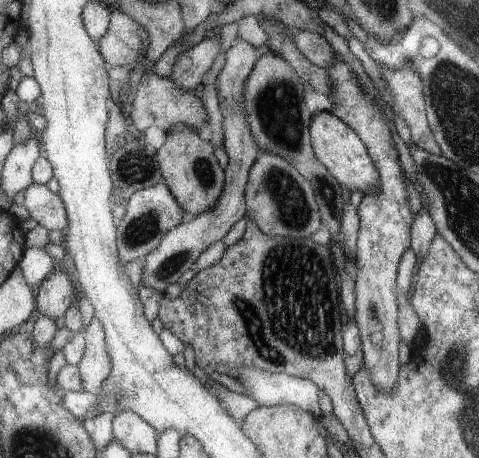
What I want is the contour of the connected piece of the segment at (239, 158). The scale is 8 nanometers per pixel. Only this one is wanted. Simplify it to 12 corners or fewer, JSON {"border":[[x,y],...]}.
{"border":[[238,38],[215,77],[228,162],[212,208],[163,234],[141,285],[163,294],[246,214],[259,155],[241,94],[260,50]]}

